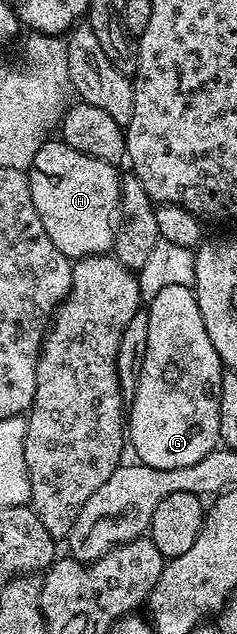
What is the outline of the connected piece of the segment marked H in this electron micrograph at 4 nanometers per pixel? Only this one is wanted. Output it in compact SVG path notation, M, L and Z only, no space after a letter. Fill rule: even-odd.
M50 138L34 154L34 162L27 168L30 198L34 202L34 210L38 210L38 218L42 218L42 226L46 226L46 234L50 234L50 242L62 250L69 260L75 262L84 256L99 256L107 253L114 242L116 221L120 210L120 182L122 179L117 165L107 164L98 158L90 158L78 150L74 150L59 138Z

